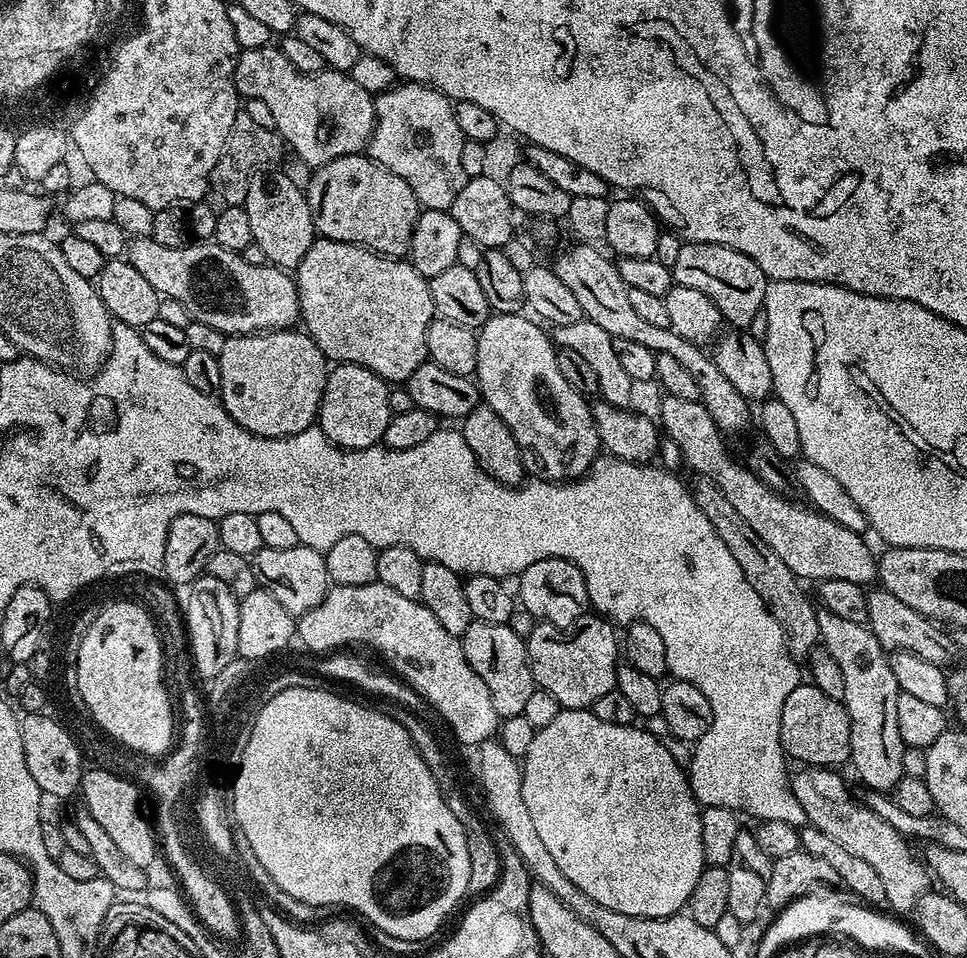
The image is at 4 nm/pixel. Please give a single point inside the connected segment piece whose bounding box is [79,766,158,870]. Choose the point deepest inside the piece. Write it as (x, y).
(111, 799)

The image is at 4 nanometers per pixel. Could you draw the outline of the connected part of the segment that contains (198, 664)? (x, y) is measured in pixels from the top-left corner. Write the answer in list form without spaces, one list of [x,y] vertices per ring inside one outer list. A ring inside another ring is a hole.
[[[209,574],[194,578],[185,584],[175,585],[174,588],[180,609],[184,615],[184,625],[188,627],[188,647],[192,649],[192,666],[197,677],[213,678],[231,660],[238,656],[238,597],[232,592],[226,582]]]

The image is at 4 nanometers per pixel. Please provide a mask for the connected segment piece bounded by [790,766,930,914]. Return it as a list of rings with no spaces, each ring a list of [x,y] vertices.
[[[805,767],[791,777],[792,793],[794,798],[806,810],[806,821],[811,827],[822,830],[834,842],[840,843],[850,854],[863,858],[870,866],[874,866],[878,878],[882,878],[882,886],[886,886],[886,904],[893,913],[911,913],[915,909],[918,898],[929,891],[930,873],[921,857],[912,853],[912,848],[905,836],[898,830],[884,822],[878,814],[865,803],[859,804],[848,793],[844,780],[839,771],[831,768]]]

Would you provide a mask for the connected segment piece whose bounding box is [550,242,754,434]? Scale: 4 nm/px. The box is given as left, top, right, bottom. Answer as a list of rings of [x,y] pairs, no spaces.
[[[583,242],[573,243],[573,248],[568,248],[565,252],[560,252],[556,256],[556,261],[551,261],[550,266],[562,278],[565,286],[574,294],[574,298],[582,305],[585,320],[598,322],[606,334],[610,334],[618,340],[634,342],[638,346],[646,346],[651,352],[661,352],[672,355],[678,363],[694,377],[694,382],[698,382],[700,391],[700,403],[710,410],[710,418],[720,427],[720,431],[725,434],[740,432],[748,423],[753,423],[754,412],[750,409],[750,401],[742,398],[738,394],[735,386],[729,382],[722,370],[718,370],[715,359],[708,356],[701,345],[690,342],[682,338],[682,334],[674,334],[672,328],[666,326],[653,326],[651,322],[646,322],[632,309],[630,303],[629,286],[622,282],[620,269],[615,263],[611,264],[602,253],[599,247],[585,244]]]

